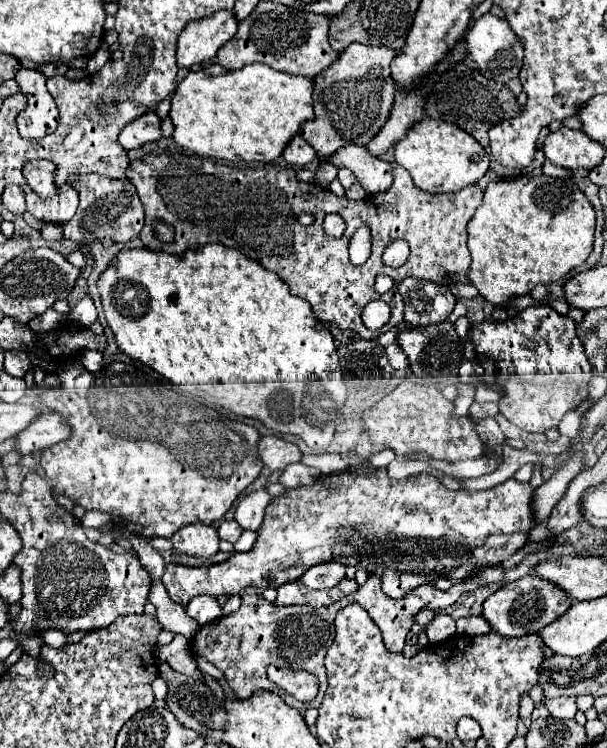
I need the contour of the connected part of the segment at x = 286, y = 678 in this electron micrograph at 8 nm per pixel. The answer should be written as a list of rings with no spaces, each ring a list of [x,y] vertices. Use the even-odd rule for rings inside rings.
[[[269,669],[269,679],[293,695],[297,701],[309,703],[317,697],[319,681],[307,671],[291,671],[291,669]]]

